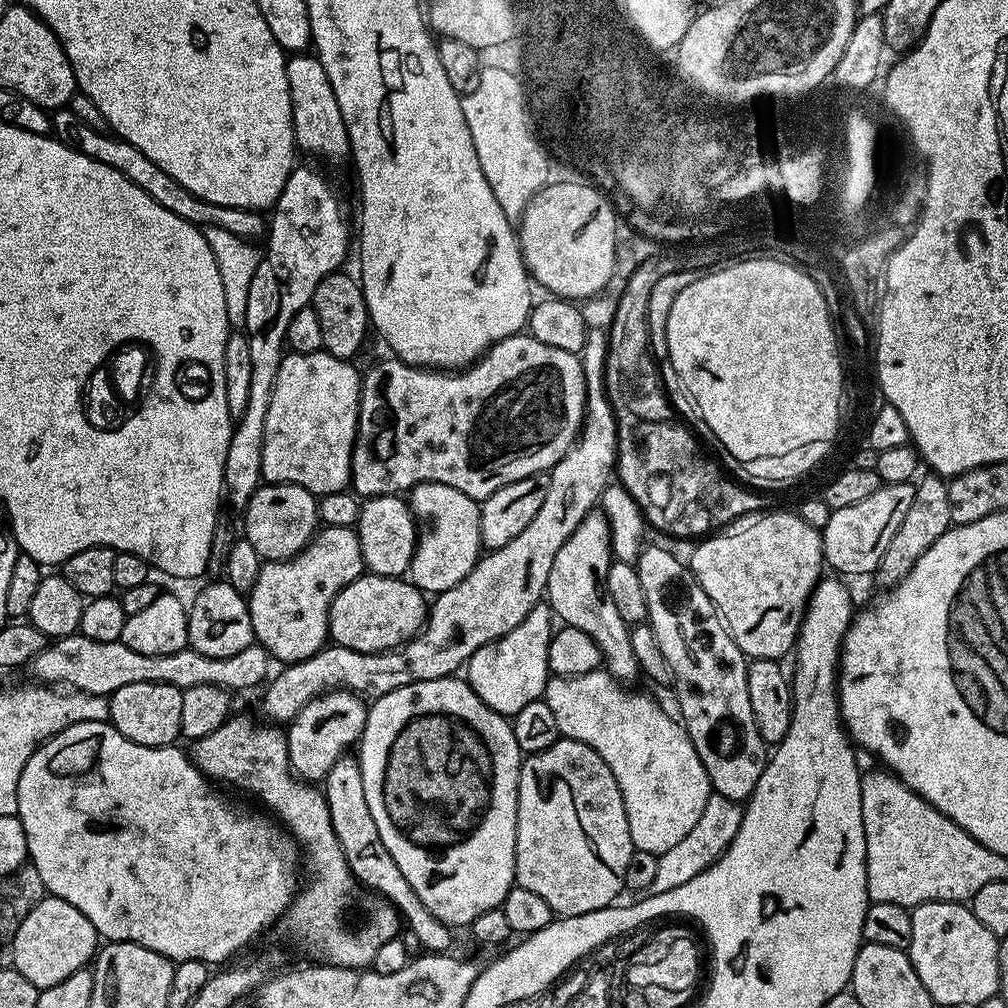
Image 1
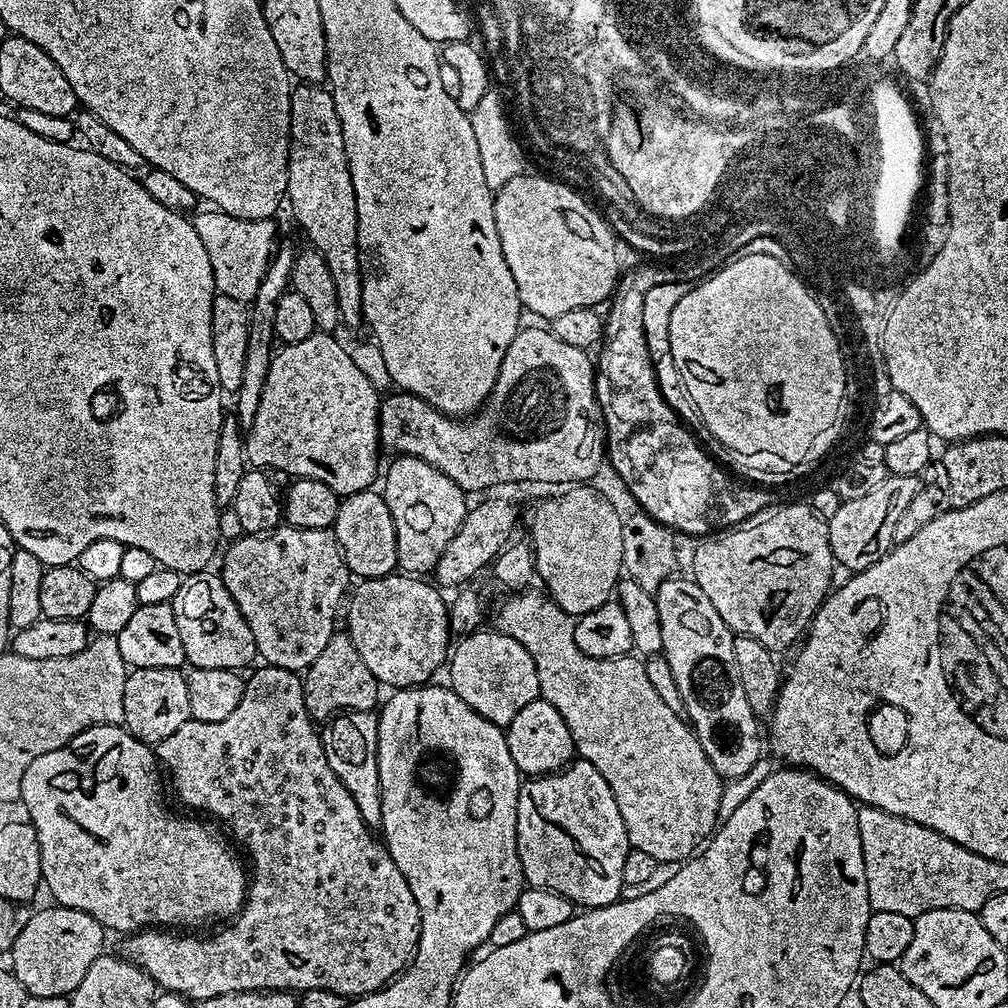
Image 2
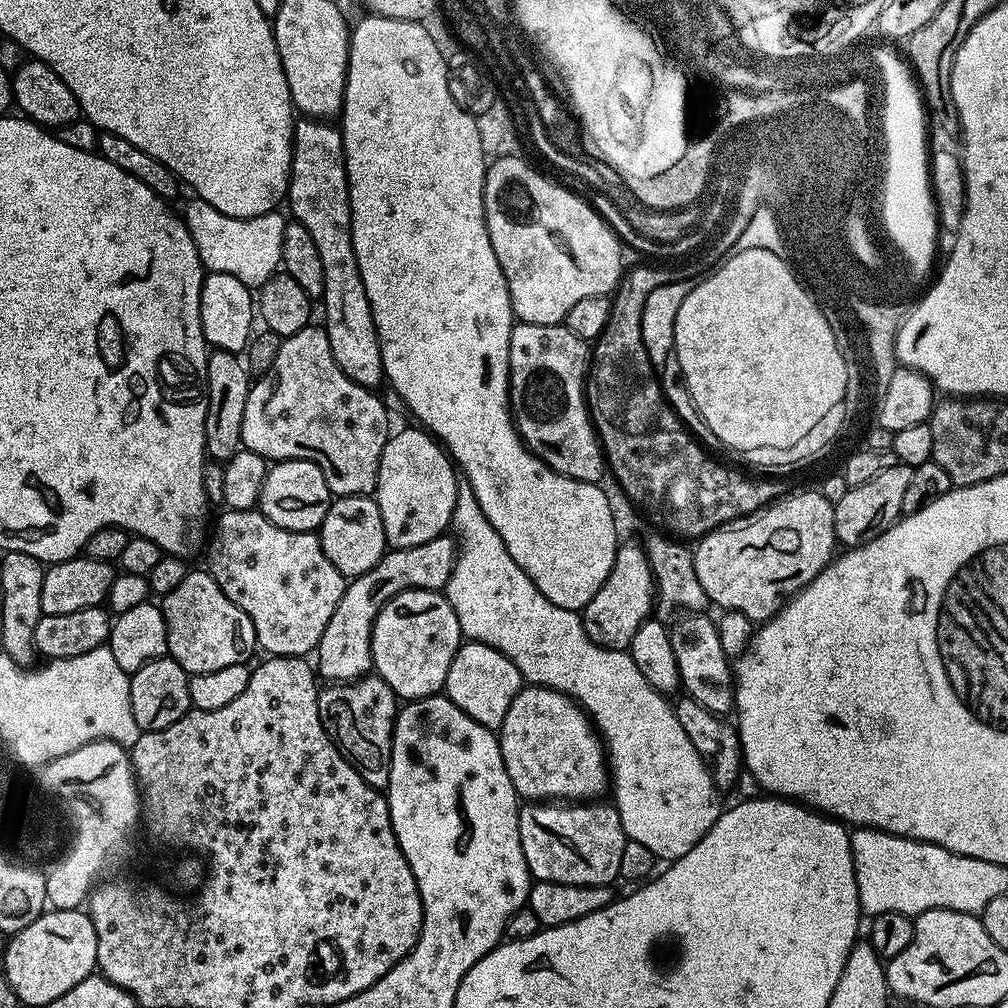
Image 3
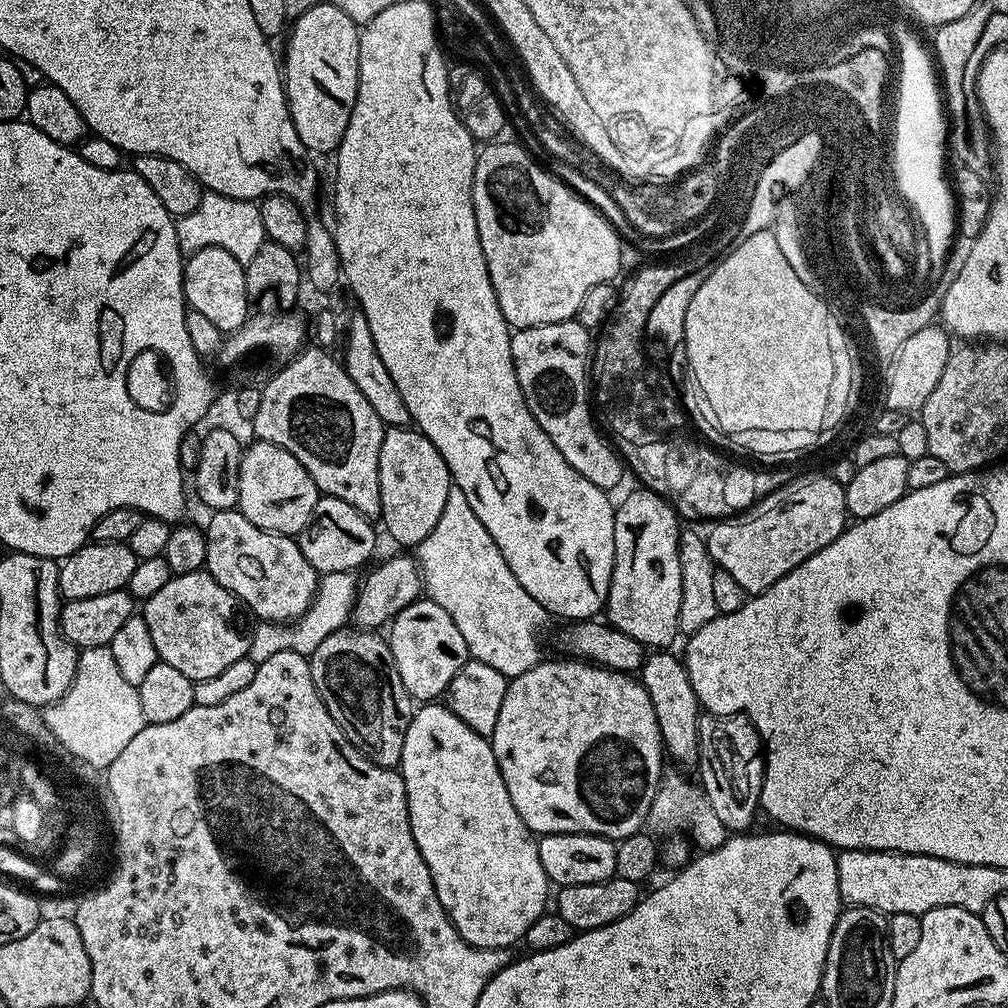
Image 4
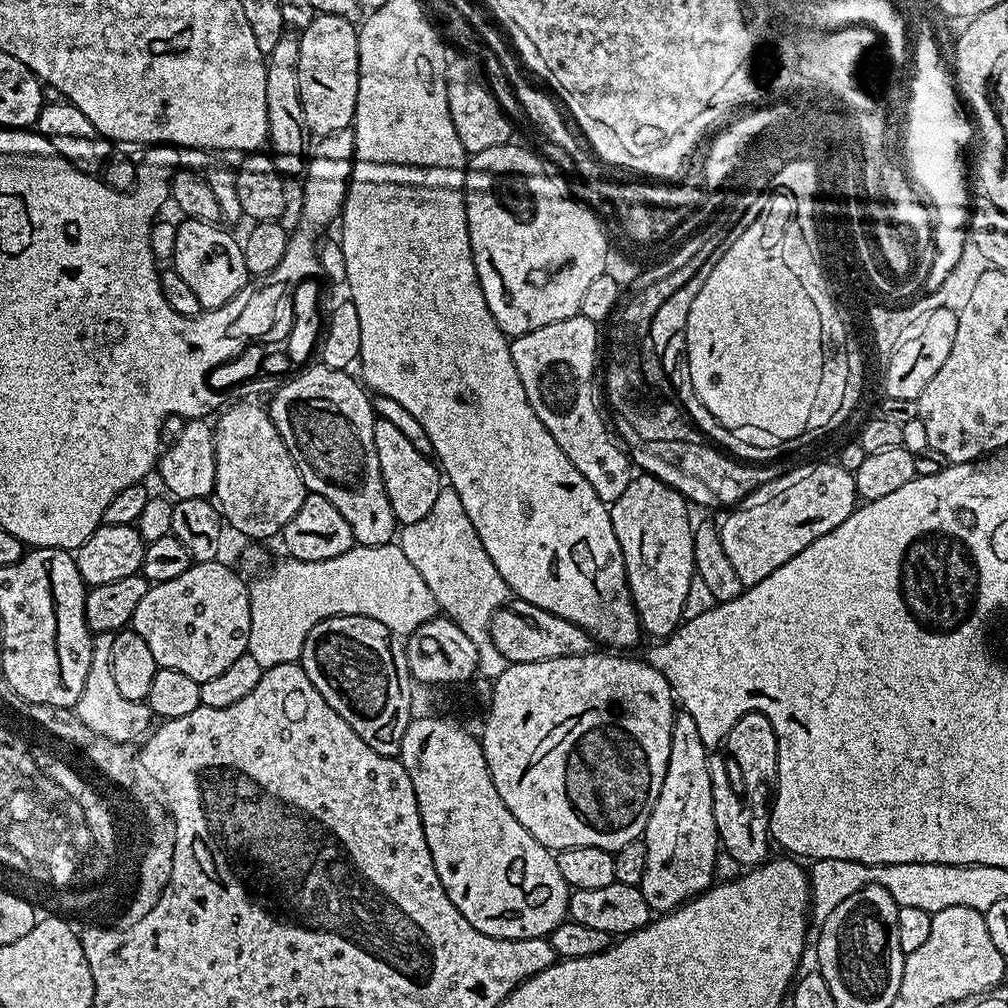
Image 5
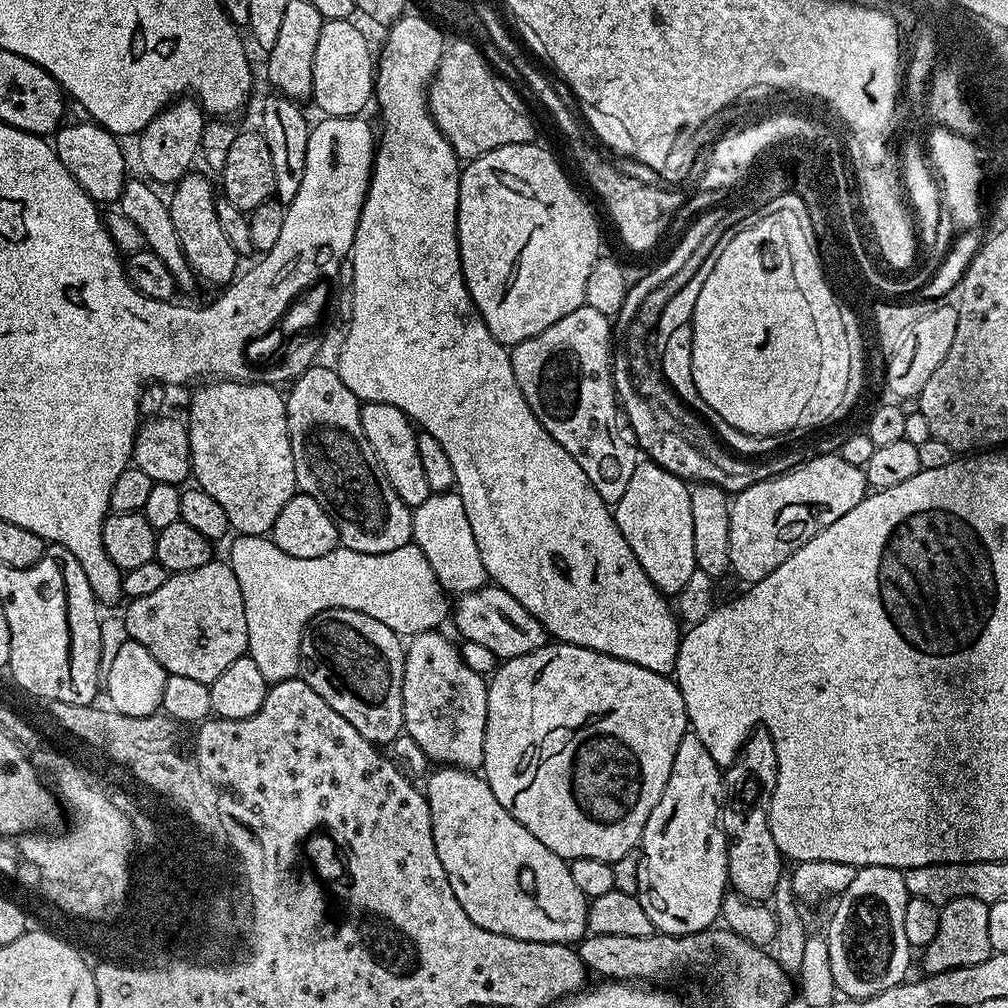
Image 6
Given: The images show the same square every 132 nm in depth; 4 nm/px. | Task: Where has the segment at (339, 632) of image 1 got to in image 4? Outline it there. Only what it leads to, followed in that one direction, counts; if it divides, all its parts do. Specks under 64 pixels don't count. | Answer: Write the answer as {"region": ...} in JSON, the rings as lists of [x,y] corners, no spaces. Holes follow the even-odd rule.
{"region":[[[427,598],[415,600],[393,616],[386,639],[394,654],[394,666],[398,666],[398,678],[402,678],[402,686],[406,686],[416,702],[432,702],[443,697],[451,680],[470,659],[466,638],[454,626],[454,618]]]}

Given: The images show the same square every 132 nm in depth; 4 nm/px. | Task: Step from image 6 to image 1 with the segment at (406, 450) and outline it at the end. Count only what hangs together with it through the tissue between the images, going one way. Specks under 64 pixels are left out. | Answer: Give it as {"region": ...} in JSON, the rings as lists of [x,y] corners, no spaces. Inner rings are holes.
{"region":[[[422,482],[410,489],[410,507],[421,525],[428,524],[428,532],[419,533],[416,549],[407,570],[411,583],[425,594],[439,594],[458,586],[480,560],[480,504],[474,498],[446,486],[442,482]]]}

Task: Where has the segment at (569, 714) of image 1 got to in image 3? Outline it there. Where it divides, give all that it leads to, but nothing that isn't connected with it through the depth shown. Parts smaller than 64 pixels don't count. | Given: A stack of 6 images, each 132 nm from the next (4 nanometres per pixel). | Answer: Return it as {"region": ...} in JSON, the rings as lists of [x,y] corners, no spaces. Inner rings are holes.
{"region":[[[463,478],[456,482],[450,528],[458,541],[458,551],[454,570],[448,579],[446,595],[458,618],[461,633],[469,641],[484,643],[512,659],[529,685],[561,692],[588,713],[592,727],[600,733],[606,749],[606,763],[610,769],[610,796],[613,796],[611,799],[614,807],[622,818],[622,830],[627,839],[642,842],[642,846],[647,846],[664,862],[677,860],[679,856],[689,852],[720,817],[721,793],[712,781],[708,767],[698,754],[694,742],[686,738],[686,730],[682,730],[682,722],[678,722],[675,707],[664,701],[667,700],[665,693],[654,690],[654,686],[650,686],[650,682],[642,678],[642,670],[634,666],[634,658],[627,650],[598,646],[586,634],[579,611],[554,606],[554,602],[550,602],[550,598],[546,598],[546,594],[542,594],[534,586],[522,566],[518,566],[518,562],[510,558],[506,542],[498,538],[498,530],[490,526],[486,514],[482,514],[482,506],[478,506],[478,498],[474,498],[470,482]]]}

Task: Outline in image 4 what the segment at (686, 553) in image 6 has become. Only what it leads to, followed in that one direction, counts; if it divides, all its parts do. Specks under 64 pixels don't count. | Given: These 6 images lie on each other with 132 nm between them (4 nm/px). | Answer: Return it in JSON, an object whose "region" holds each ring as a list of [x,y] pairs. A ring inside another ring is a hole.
{"region":[[[639,490],[632,492],[621,504],[615,505],[614,514],[614,570],[608,587],[608,599],[604,602],[607,623],[622,634],[630,634],[638,643],[652,650],[664,650],[680,632],[678,610],[682,608],[682,564],[680,553],[681,517],[675,508],[663,500],[657,492]]]}

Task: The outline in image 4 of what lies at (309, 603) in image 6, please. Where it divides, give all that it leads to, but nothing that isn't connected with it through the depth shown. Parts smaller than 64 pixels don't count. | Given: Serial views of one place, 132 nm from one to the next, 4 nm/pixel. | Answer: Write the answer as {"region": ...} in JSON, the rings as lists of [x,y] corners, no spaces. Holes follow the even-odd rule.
{"region":[[[329,572],[321,575],[318,580],[318,591],[315,599],[309,605],[308,611],[291,626],[260,622],[255,625],[250,636],[247,659],[260,664],[266,658],[274,658],[279,652],[297,652],[306,657],[311,657],[314,650],[318,650],[322,638],[341,631],[344,623],[349,623],[352,615],[352,605],[355,604],[358,595],[357,577],[350,572]]]}

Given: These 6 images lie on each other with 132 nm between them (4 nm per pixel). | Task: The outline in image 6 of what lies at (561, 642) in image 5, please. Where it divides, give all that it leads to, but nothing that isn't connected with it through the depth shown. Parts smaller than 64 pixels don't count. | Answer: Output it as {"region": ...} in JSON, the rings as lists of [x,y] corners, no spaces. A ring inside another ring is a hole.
{"region":[[[485,586],[463,593],[457,600],[460,601],[457,604],[455,601],[450,620],[451,623],[456,623],[461,637],[486,646],[486,650],[490,650],[490,654],[494,654],[501,661],[530,654],[549,643],[550,637],[542,622],[538,622],[538,618],[534,618],[534,614],[530,614],[530,610],[526,610],[526,606],[522,606],[518,598],[514,598],[506,590]]]}

